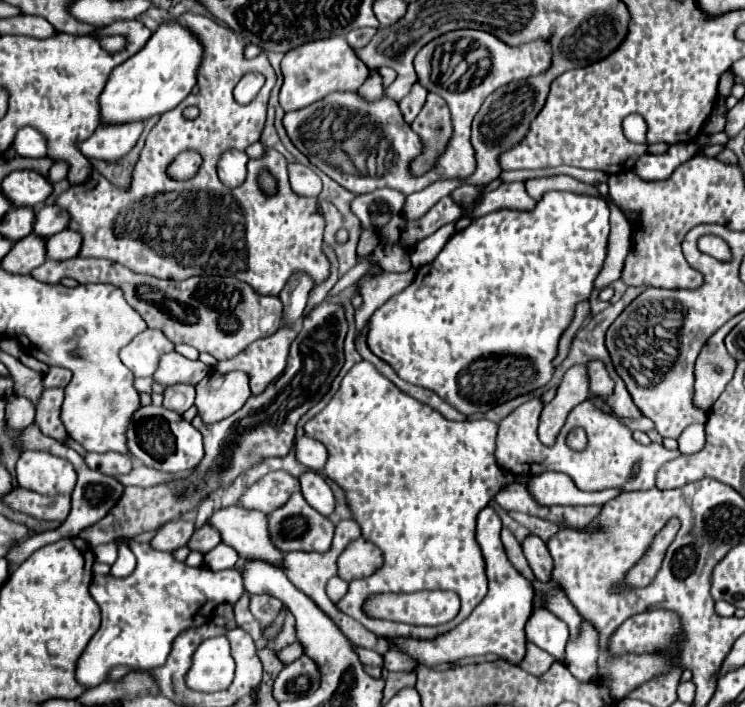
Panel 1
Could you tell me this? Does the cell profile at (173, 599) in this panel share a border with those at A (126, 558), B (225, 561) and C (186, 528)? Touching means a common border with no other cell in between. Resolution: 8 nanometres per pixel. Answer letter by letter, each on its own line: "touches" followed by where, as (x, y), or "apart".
A: touches (134, 566)
B: touches (217, 571)
C: touches (159, 549)

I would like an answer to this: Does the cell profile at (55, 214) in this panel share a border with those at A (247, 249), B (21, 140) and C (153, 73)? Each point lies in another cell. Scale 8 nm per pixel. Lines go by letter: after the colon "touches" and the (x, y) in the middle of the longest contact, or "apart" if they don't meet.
A: touches (66, 211)
B: apart
C: apart

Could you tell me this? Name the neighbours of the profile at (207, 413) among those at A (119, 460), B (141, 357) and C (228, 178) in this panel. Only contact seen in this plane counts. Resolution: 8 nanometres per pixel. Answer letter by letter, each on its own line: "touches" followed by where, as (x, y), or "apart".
A: apart
B: apart
C: apart

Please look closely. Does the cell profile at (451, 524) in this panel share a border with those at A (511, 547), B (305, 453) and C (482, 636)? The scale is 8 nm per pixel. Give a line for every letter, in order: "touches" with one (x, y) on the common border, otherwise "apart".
A: apart
B: touches (324, 447)
C: touches (482, 598)

